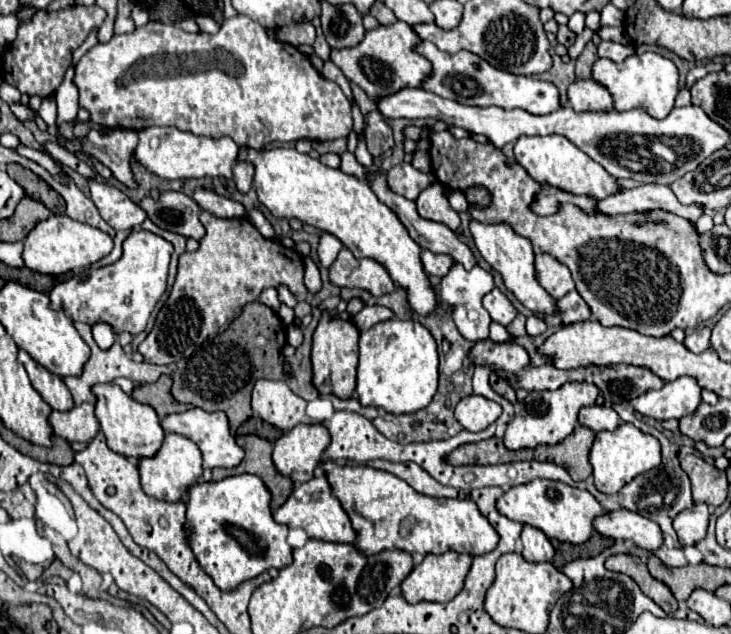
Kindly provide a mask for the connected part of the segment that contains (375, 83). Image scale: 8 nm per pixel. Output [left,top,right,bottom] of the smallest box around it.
[331,22,429,100]

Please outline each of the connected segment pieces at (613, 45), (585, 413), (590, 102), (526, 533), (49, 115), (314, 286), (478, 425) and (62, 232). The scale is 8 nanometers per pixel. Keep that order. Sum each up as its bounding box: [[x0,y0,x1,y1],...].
[[597,42,635,62],[579,406,619,432],[567,80,613,112],[521,524,555,562],[39,96,57,126],[305,258,321,294],[455,394,501,432],[23,214,113,274]]

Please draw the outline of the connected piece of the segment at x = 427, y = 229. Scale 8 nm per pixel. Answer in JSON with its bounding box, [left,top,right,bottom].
[369,176,477,270]

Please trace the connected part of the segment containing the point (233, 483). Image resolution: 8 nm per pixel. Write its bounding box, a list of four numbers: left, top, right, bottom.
[183,474,293,590]

